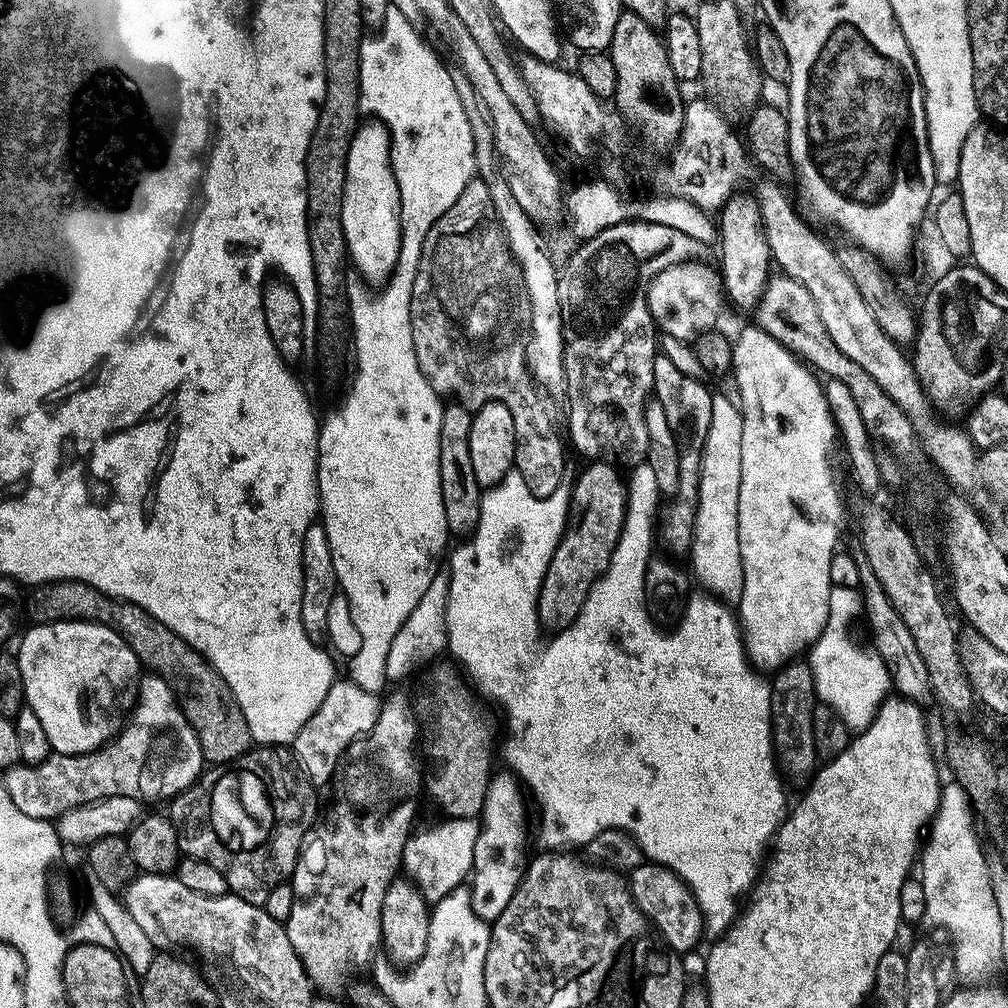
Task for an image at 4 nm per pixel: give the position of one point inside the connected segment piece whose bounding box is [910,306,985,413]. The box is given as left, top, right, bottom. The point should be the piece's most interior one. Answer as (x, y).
(950, 388)

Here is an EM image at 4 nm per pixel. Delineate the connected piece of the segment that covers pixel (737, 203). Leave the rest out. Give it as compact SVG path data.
M739 192L729 196L718 212L718 256L720 252L720 272L724 275L722 288L727 299L729 296L738 307L750 310L763 295L770 277L768 267L771 269L774 261L766 238L759 199L755 195L747 196Z

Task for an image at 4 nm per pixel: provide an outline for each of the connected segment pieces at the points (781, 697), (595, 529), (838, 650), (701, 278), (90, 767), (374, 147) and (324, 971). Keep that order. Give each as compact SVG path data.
M793 662L785 665L776 675L771 677L770 687L772 689L772 750L774 753L774 764L782 773L785 781L793 780L794 783L804 786L811 781L818 771L818 757L814 746L814 734L812 733L812 709L818 703L815 682L812 680L809 665L804 662Z
M592 462L587 467L588 469L580 477L575 478L572 485L570 523L565 528L564 536L558 542L558 546L550 558L544 581L540 587L540 593L536 595L536 619L539 627L543 631L545 628L548 634L566 630L572 625L574 618L578 618L580 607L586 602L594 582L604 573L606 566L610 566L610 558L618 546L620 535L624 529L626 506L628 505L628 490L625 477L621 475L615 464Z
M832 588L830 590L830 614L826 626L817 638L820 652L824 652L824 668L828 668L828 707L842 718L849 730L863 730L872 725L876 712L889 699L893 691L893 673L880 672L881 661L873 658L868 672L860 672L860 644L852 637L852 623L861 619L864 601L855 588Z
M691 263L678 264L662 270L649 282L646 289L648 309L661 333L691 342L698 334L717 327L716 319L720 316L722 294L717 281L715 284L701 270L701 267Z
M144 674L126 723L104 747L77 756L53 754L41 764L21 762L3 773L2 783L22 814L55 821L78 806L115 796L141 802L171 801L173 796L186 791L205 767L202 746L180 708L176 693L161 676Z
M364 122L356 129L356 137L348 151L348 173L344 187L344 237L348 240L351 263L372 284L383 285L396 270L400 260L400 187L392 172L392 138L387 124Z
M400 696L385 699L380 706L378 722L374 722L367 736L355 740L342 757L336 805L325 816L323 813L304 835L304 845L290 881L294 906L286 927L290 946L294 946L294 954L298 954L308 979L329 997L339 997L352 975L368 963L371 965L372 955L381 947L382 898L386 898L386 890L401 871L404 848L414 832L412 823L416 820L420 792L422 796L422 768L416 765L416 752L418 756L416 720L412 717L411 706Z

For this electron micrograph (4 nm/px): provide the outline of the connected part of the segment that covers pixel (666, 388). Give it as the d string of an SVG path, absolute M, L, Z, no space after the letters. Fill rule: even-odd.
M663 354L657 355L654 362L654 382L652 390L655 403L662 406L666 414L666 423L670 426L670 434L674 434L674 442L678 446L680 463L692 474L700 471L700 458L704 455L706 434L711 426L711 408L713 393L708 393L708 388L703 379L696 379L682 374Z

